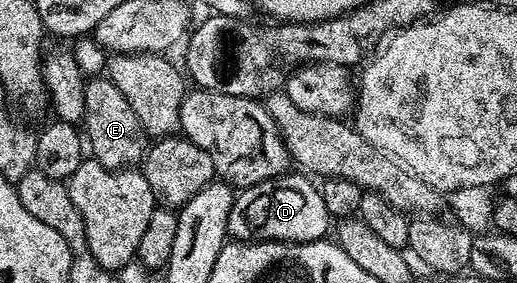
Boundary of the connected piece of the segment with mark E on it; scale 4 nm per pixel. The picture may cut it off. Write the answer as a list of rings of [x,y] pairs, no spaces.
[[[92,78],[84,85],[83,131],[91,155],[102,166],[117,170],[128,170],[143,161],[146,151],[146,135],[126,94],[109,78]]]

